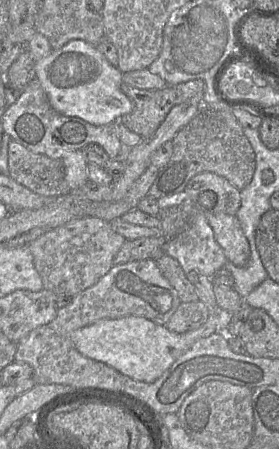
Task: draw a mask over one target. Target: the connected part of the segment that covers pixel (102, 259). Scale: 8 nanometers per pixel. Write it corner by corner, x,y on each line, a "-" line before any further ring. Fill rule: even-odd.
97,217
73,219
28,244
43,287
56,295
76,296
93,286
113,267
113,260
126,239
107,222

